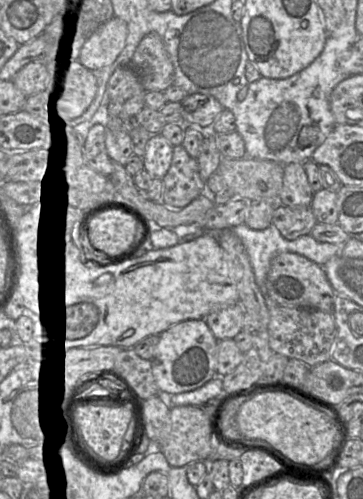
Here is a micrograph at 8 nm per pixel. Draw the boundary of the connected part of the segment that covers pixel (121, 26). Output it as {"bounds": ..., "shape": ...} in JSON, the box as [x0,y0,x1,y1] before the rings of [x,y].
{"bounds":[81,16,127,71],"shape":[[[113,16],[89,37],[81,60],[94,71],[114,65],[126,45],[127,34],[126,22]]]}

